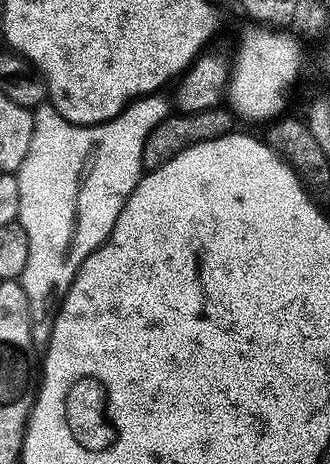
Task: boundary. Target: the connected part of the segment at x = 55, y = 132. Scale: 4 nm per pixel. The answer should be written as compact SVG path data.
M153 95L129 105L116 120L110 121L106 125L72 125L65 117L59 116L56 110L51 107L37 108L34 117L36 130L32 136L30 151L18 170L20 186L22 187L22 211L20 212L19 222L22 227L26 229L26 234L29 235L29 263L26 265L25 273L18 281L23 285L26 295L29 297L29 303L32 306L35 320L39 322L39 324L41 321L45 327L48 327L53 324L54 314L59 310L64 298L68 296L69 291L72 290L72 284L76 282L76 277L84 265L84 260L86 260L91 253L95 253L97 249L101 249L102 246L108 242L109 237L112 236L114 227L120 218L120 213L124 210L124 204L131 199L132 192L136 190L137 185L139 185L142 180L142 172L140 173L140 169L143 170L145 168L144 151L148 140L157 127L169 120L170 112L168 113L168 101L164 98L164 95Z

